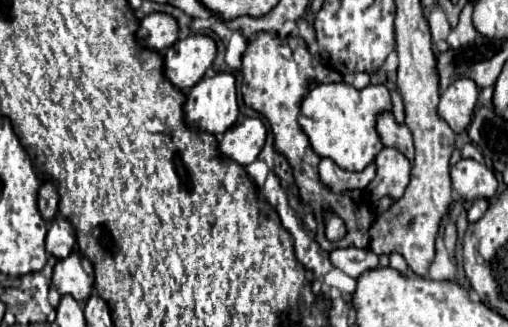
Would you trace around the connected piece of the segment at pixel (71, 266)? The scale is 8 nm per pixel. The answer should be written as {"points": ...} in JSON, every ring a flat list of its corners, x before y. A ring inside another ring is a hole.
{"points":[[73,249,69,257,59,259,53,269,53,285,57,291,61,295,69,293,77,301,87,301,93,291,93,281,93,265,79,249]]}

